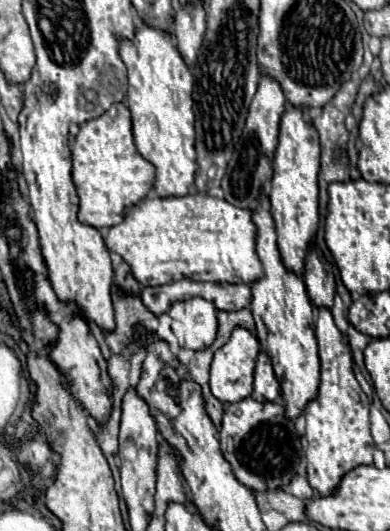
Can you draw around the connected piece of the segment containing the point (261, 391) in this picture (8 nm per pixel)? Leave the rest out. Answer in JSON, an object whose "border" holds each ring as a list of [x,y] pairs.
{"border":[[[260,352],[256,360],[252,398],[258,402],[276,402],[280,398],[280,384],[272,372],[270,356],[266,352]]]}

